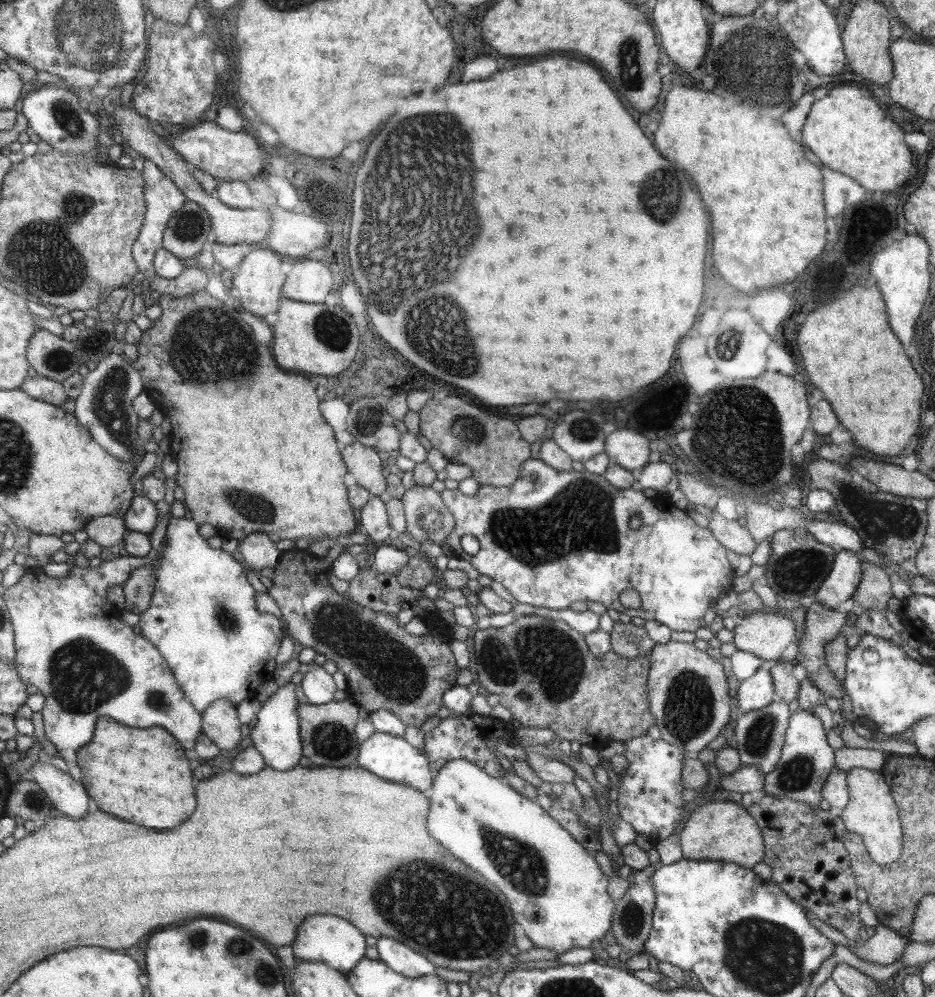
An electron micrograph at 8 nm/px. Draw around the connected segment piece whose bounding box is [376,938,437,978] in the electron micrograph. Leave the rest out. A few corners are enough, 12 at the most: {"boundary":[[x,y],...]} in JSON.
{"boundary":[[380,938],[380,961],[406,977],[436,973],[423,954],[392,938]]}

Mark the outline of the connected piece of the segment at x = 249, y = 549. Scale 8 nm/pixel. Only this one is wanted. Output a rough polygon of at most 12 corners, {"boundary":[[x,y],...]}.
{"boundary":[[254,532],[239,541],[252,571],[274,568],[282,557],[268,534]]}

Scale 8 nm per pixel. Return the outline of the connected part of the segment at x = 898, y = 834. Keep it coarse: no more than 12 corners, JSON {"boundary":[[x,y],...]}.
{"boundary":[[848,771],[842,818],[870,861],[904,848],[899,810],[880,771]]}

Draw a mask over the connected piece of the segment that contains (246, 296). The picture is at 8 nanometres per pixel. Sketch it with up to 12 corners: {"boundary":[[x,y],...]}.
{"boundary":[[252,250],[233,292],[256,316],[279,310],[284,274],[270,250]]}

